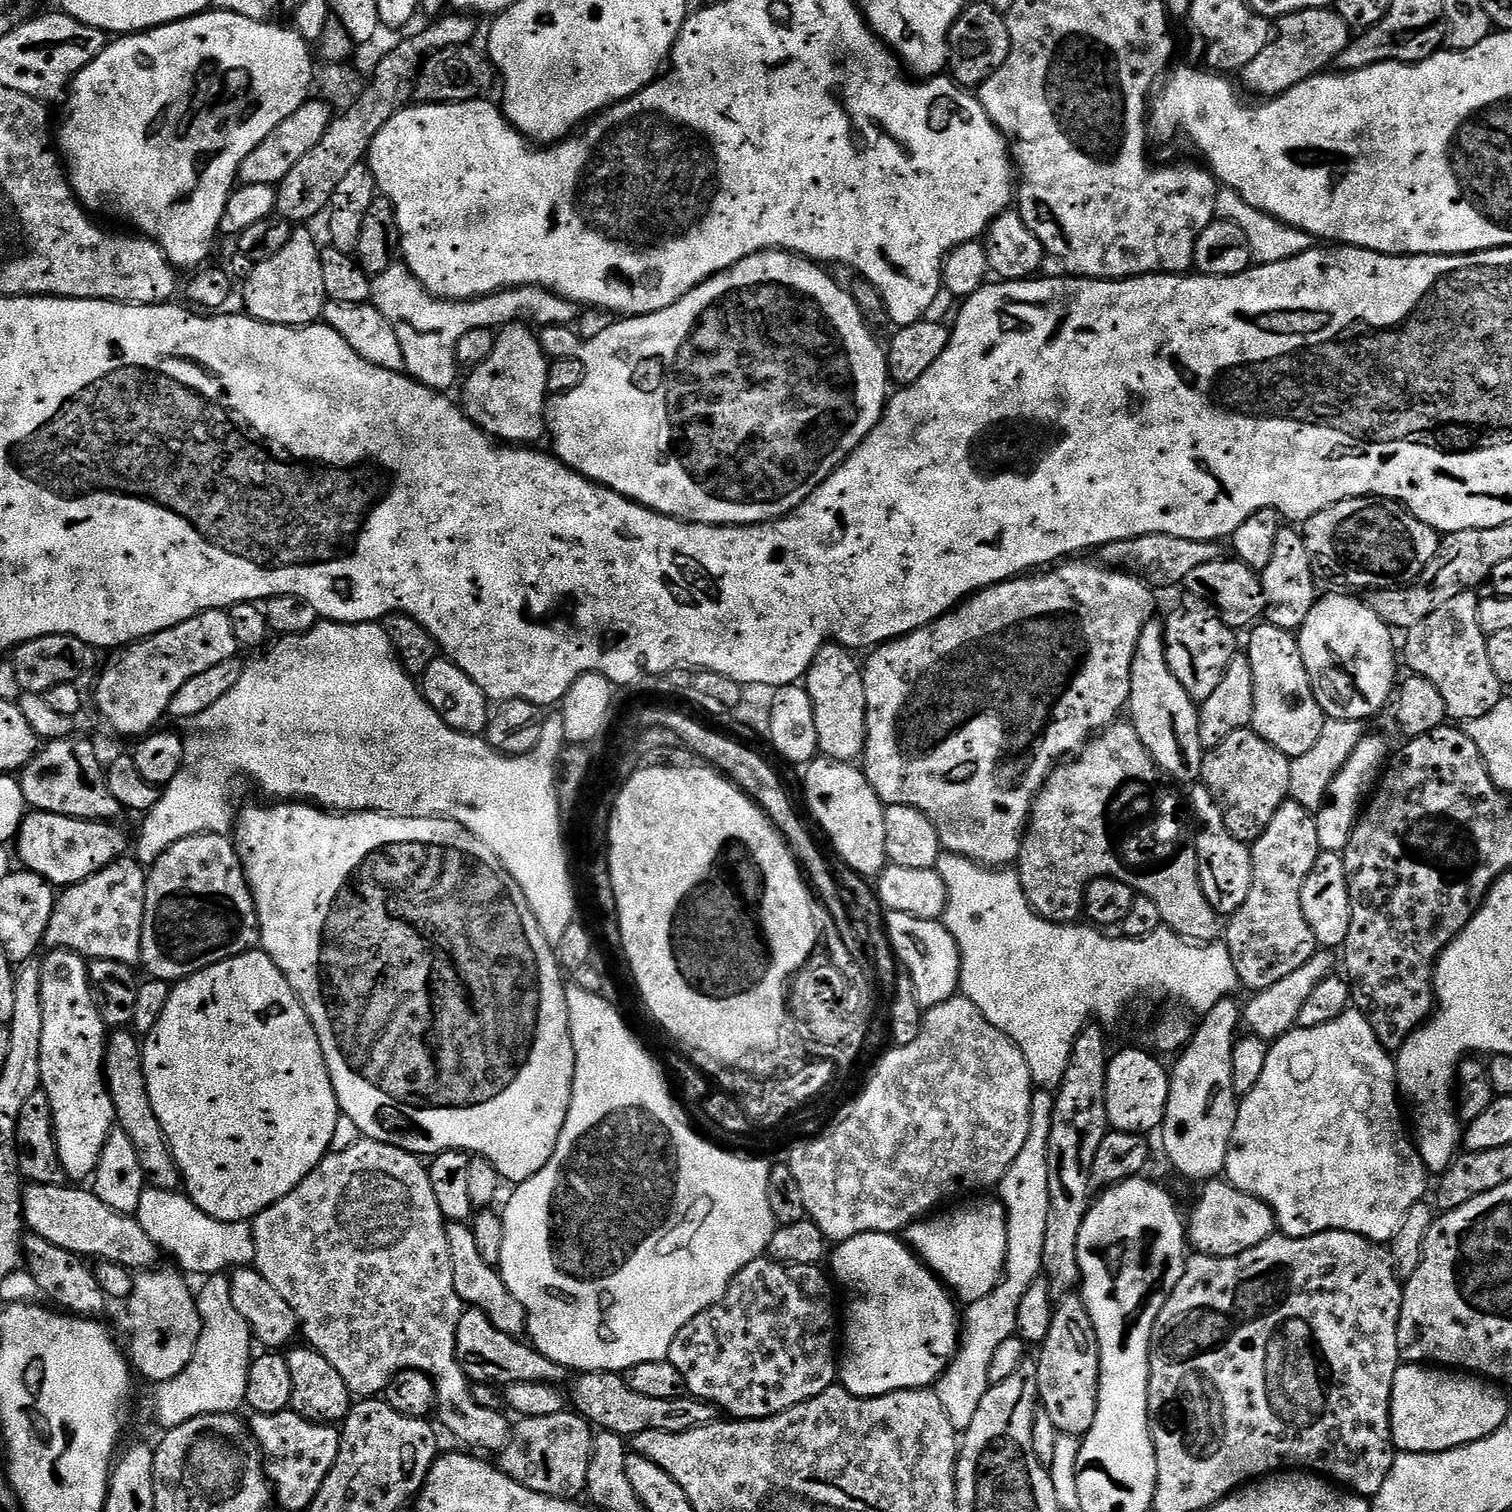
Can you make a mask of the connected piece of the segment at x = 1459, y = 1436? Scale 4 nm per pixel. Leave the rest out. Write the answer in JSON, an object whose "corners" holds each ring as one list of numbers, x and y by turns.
{"corners":[[1401,1363,1392,1387,1392,1440,1400,1452,1449,1452,1478,1442,1506,1422,1510,1404,1499,1390,1475,1374]]}

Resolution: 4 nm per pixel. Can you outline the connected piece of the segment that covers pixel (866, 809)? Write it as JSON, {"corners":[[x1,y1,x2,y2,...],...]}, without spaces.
{"corners":[[816,758,803,769,804,800,812,816,824,827,836,847,835,855,865,878,879,877,888,864,886,854,885,805,868,785,868,779,855,763]]}

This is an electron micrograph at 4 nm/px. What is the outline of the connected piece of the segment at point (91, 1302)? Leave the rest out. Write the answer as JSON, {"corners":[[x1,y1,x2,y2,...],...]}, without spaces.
{"corners":[[31,1234,25,1235,22,1240,22,1264,38,1284,41,1297,52,1300,53,1305,71,1315,100,1318,103,1317,104,1307,109,1307,110,1301,96,1280,95,1273,84,1266,85,1261,81,1257,62,1250,62,1246,54,1246]]}

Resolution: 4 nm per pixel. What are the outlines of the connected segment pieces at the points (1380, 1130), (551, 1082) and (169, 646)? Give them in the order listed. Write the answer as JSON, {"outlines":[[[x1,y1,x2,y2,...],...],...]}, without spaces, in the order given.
{"outlines":[[[1349,1010,1322,1026,1297,1027,1287,1032,1285,1036,1281,1036,1269,1047,1266,1070,1262,1070,1262,1078,1258,1078,1258,1086,1254,1086,1254,1090,1250,1090,1239,1101,1234,1134,1230,1138,1223,1175,1228,1183,1235,1186,1239,1192,1256,1196,1266,1206,1270,1206,1272,1213,1276,1215,1277,1229,1285,1236,1313,1236,1319,1232,1346,1230,1364,1236,1368,1240,1391,1242,1398,1234,1406,1214,1410,1214,1413,1206,1421,1203,1425,1199,1424,1195,1427,1192,1429,1195,1430,1192,1430,1184,1428,1188,1430,1173,1418,1154,1405,1121,1404,1124,1400,1121,1400,1112,1402,1116,1402,1104,1398,1099,1396,1087,1396,1062,1393,1053,1380,1045,1370,1022,1361,1012]],[[276,802,273,808,248,808,239,813,234,824,234,843,236,853,244,867,244,876,248,879,248,886,256,903,256,913,260,923,260,944,262,950,282,970,282,974,290,982,290,986,300,999,300,1004,306,1010,314,1030,318,1034,318,1042,322,1046,322,1054,326,1058,328,1073,334,1086,334,1094,340,1103,341,1113,349,1116,358,1126,361,1137,377,1140,390,1146,398,1146,402,1150,412,1152,421,1158,437,1156,439,1152,466,1152,486,1158,505,1180,512,1180,513,1185,529,1180,546,1162,550,1162,550,1154,554,1154,554,1146,558,1146,558,1138,562,1134,562,1126,566,1122,566,1114,570,1110,572,1101,572,1087,574,1086,574,1070,576,1069,576,1055,574,1042,570,1034,570,1018,566,1006,565,977,562,969,556,963,556,953,547,936,538,930,538,922,534,914,528,909,526,898,522,894,522,886,514,882,514,878,503,866,500,859,492,853,490,846,483,844,474,833,466,830,457,820,442,820,438,816,430,818,402,818,401,816,386,816,383,812,349,812,337,814,331,810,317,808,308,802]],[[211,608,170,630,130,644,123,651,113,651,96,680,96,708,118,735,143,738,159,725,156,723,160,719,168,716,174,694,178,694,194,674,202,674,202,670,210,670,210,666,218,666,218,662,233,659,237,652,227,611]]]}

